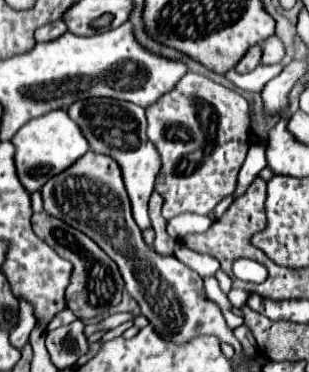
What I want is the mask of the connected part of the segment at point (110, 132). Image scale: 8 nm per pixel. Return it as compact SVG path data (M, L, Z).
M90 98L90 100L74 102L68 108L68 116L80 126L92 152L106 154L120 164L124 186L126 186L126 192L132 202L134 220L142 230L151 227L151 221L148 218L148 198L152 194L154 178L160 170L160 158L158 158L158 152L154 150L152 142L146 138L144 108L136 106L132 102L124 102L124 100Z

